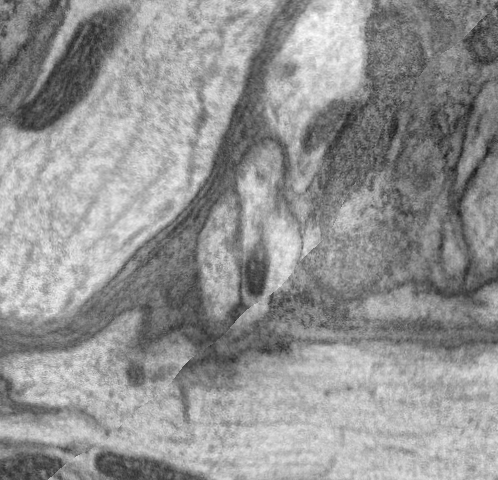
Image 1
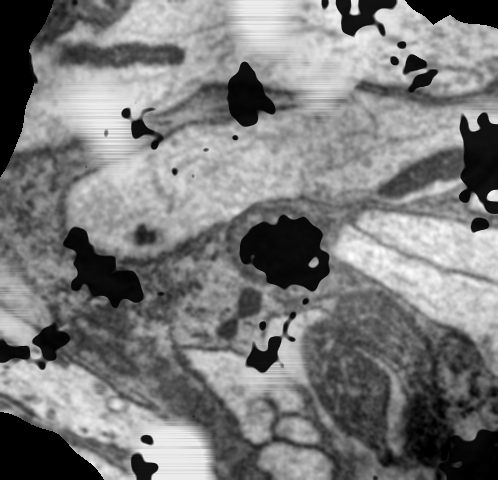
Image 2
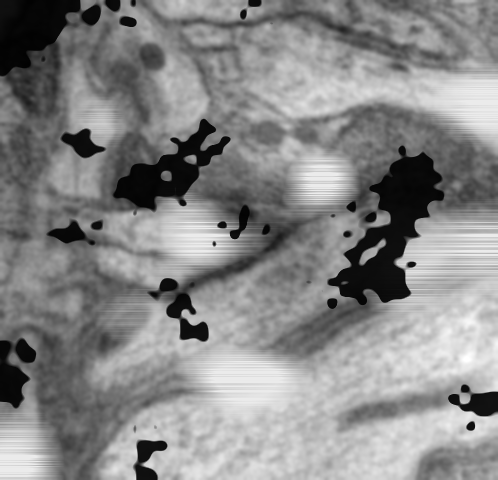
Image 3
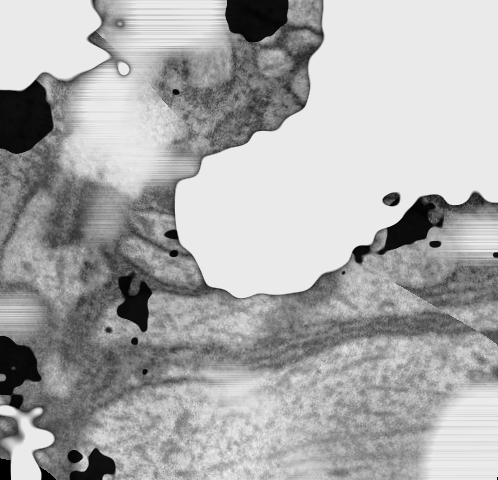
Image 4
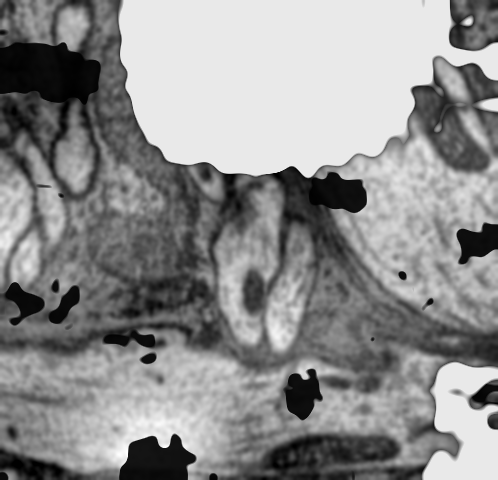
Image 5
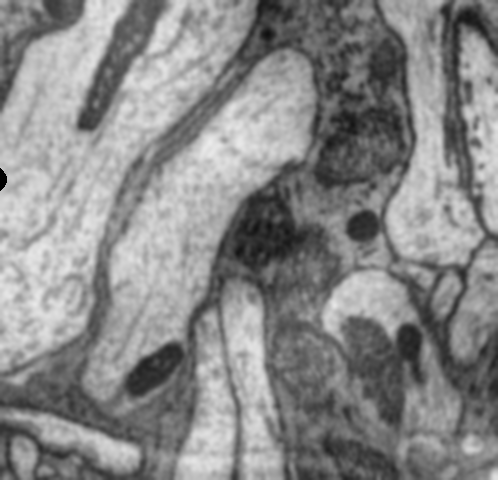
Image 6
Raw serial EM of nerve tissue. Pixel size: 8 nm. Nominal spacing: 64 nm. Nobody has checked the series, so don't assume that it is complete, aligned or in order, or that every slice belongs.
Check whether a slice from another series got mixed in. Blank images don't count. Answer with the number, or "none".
none

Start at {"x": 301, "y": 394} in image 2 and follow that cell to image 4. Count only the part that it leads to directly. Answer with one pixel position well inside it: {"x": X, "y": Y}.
{"x": 271, "y": 64}

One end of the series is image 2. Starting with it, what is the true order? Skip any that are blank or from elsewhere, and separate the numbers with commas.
2, 6, 3, 4, 5, 1

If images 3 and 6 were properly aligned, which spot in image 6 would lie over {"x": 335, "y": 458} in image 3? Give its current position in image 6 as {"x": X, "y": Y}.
{"x": 52, "y": 127}

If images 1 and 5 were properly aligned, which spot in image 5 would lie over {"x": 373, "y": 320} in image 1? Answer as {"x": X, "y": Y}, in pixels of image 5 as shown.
{"x": 102, "y": 306}

